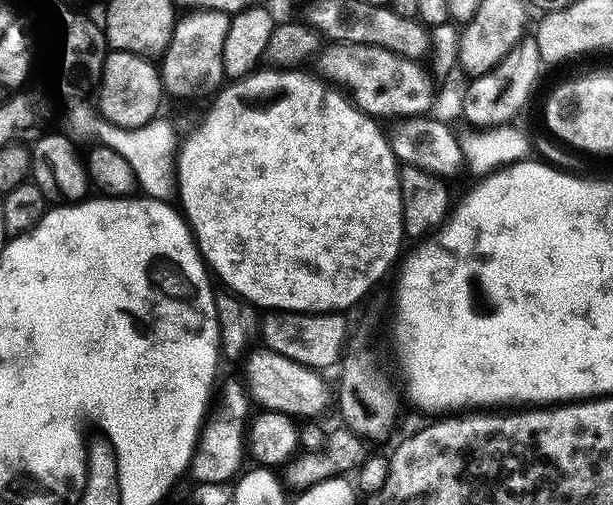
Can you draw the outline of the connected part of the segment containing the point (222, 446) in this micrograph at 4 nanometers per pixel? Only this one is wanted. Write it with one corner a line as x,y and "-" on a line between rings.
240,379
229,380
225,385
223,384
219,388
219,394
221,390
221,397
218,400
216,397
211,411
206,415
200,427
199,439
196,442
196,447
192,452
192,459
187,467
188,475
190,477
193,475
195,478
194,481
203,484
225,484
226,482
232,481
243,468
243,465
241,465
241,452
243,456
247,448
247,438
243,433
243,427
246,425
249,416
247,412
249,408
251,409
251,401
246,393
244,383

